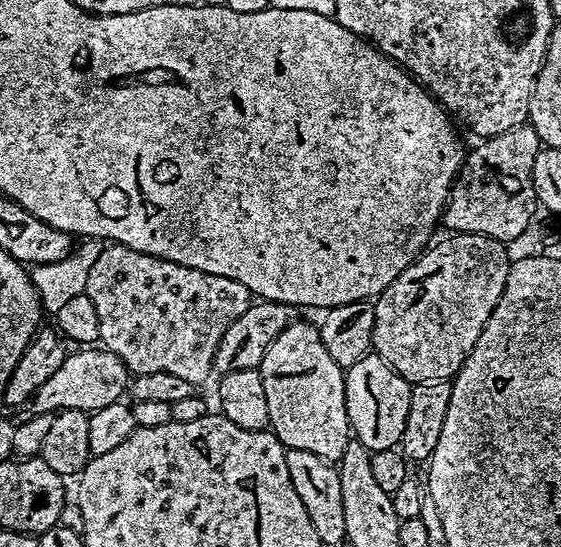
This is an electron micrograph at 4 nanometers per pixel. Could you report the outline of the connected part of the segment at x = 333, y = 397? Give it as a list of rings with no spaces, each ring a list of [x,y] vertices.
[[[294,321],[267,345],[259,368],[267,396],[269,427],[286,449],[305,449],[315,457],[338,464],[351,438],[345,404],[345,371],[327,353],[320,330]]]

